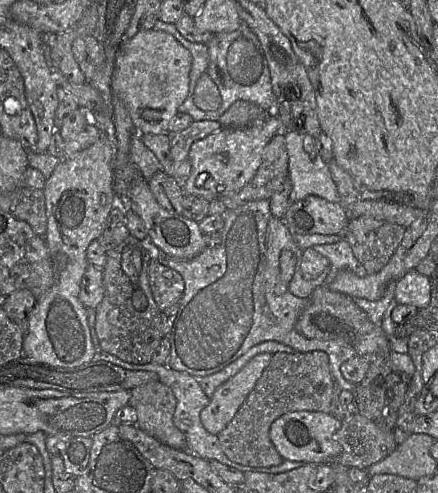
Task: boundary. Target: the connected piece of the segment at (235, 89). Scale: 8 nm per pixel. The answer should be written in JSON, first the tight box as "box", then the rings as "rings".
{"box":[178,24,276,121],"rings":[[[242,24],[231,32],[221,32],[214,35],[206,43],[208,47],[209,63],[207,73],[216,83],[222,102],[214,111],[204,111],[190,107],[194,93],[189,93],[185,101],[178,107],[179,113],[189,114],[193,121],[218,120],[220,116],[237,100],[246,100],[258,105],[266,112],[276,108],[276,97],[273,92],[269,65],[256,34],[246,25]]]}

